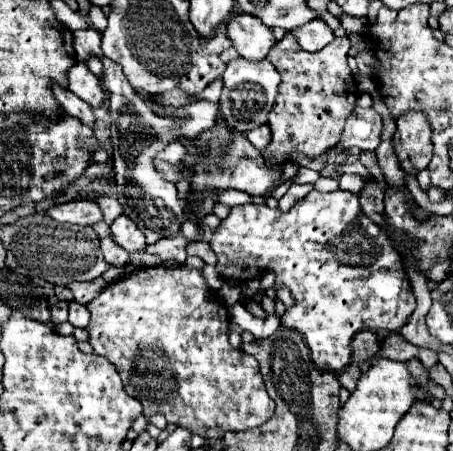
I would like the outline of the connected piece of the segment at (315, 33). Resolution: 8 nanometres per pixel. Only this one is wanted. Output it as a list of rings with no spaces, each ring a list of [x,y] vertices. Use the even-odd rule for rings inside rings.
[[[312,20],[296,30],[292,30],[292,34],[296,36],[298,44],[302,50],[306,52],[316,52],[316,50],[322,50],[328,42],[332,42],[334,38],[334,32],[332,28],[322,22],[322,20]]]

